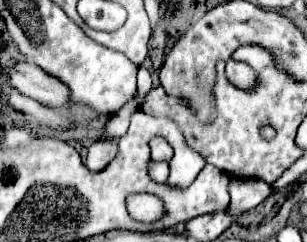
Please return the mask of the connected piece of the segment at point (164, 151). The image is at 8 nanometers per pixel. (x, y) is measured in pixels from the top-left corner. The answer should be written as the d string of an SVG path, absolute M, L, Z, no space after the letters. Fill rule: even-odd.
M152 138L152 160L170 160L172 158L172 146L164 138Z

